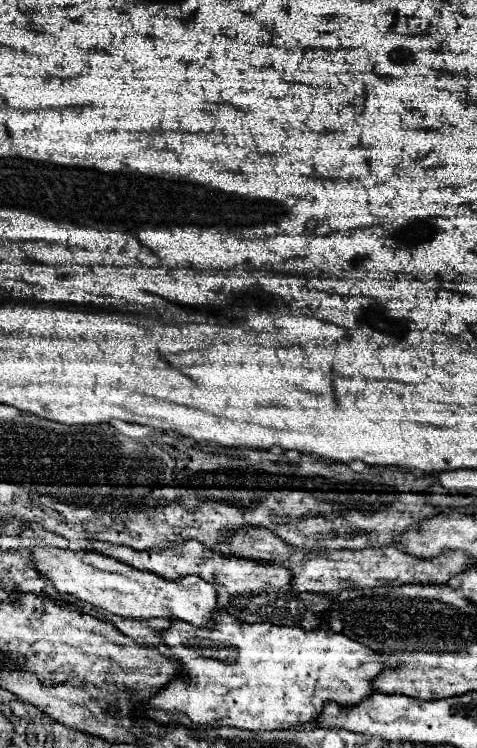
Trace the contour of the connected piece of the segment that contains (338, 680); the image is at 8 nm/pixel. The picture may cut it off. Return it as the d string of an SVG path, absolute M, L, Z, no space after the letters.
M218 613L212 627L194 627L184 621L172 621L170 629L162 631L168 649L176 655L184 669L184 679L176 677L160 689L152 699L146 715L156 723L194 725L228 725L238 729L288 729L294 725L314 723L322 715L328 701L340 707L352 707L376 693L372 681L384 671L396 667L396 659L382 659L376 651L360 645L332 629L306 631L300 627L278 627L270 623L244 623L228 613Z

